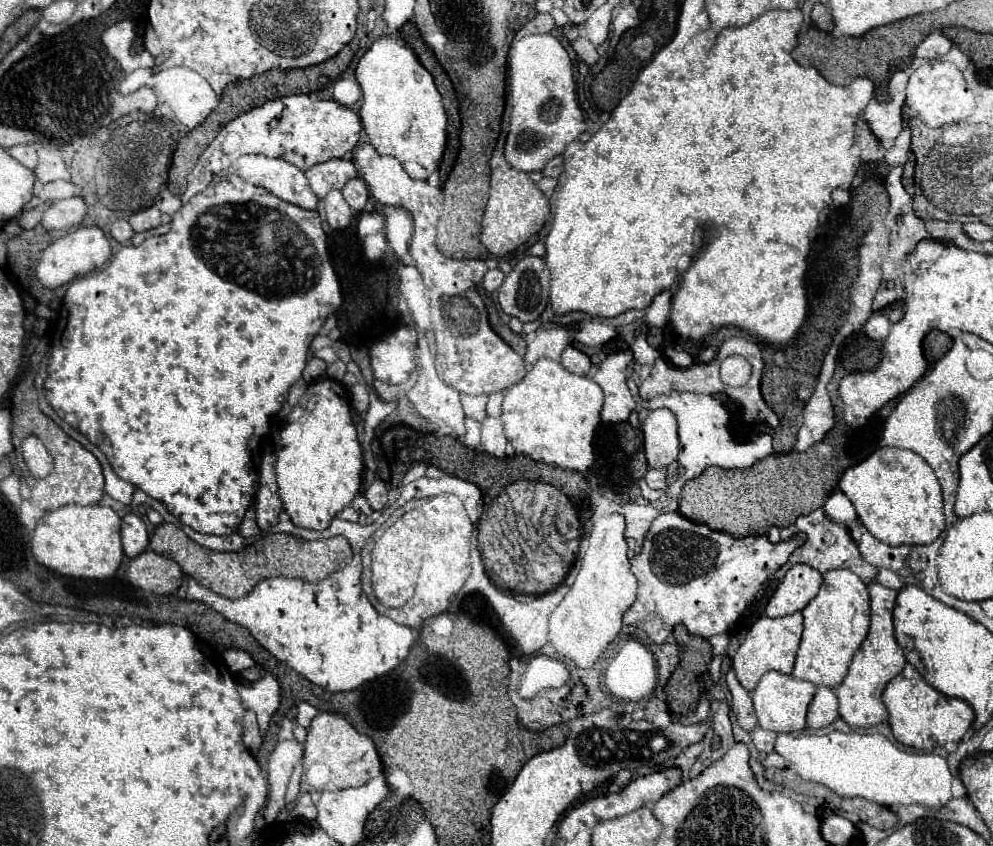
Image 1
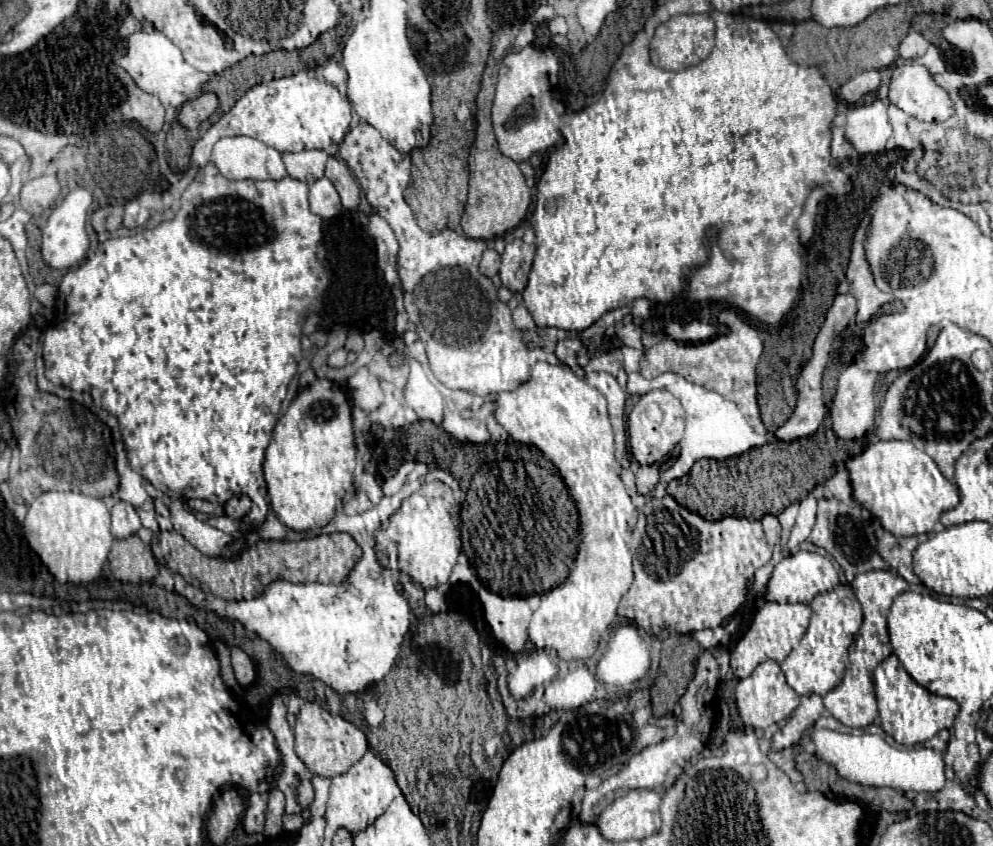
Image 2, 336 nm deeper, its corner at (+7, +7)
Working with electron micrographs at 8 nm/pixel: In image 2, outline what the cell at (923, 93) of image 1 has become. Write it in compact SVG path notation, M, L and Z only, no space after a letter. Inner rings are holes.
M898 57L895 61L887 96L889 96L891 104L895 104L903 112L907 112L923 122L943 122L953 114L953 104L949 100L949 94L933 82L931 72L925 66L919 66L913 60L903 60Z

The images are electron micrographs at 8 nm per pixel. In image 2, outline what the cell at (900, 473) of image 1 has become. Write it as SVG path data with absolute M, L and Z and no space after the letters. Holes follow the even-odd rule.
M870 433L868 438L867 448L859 456L847 460L853 498L879 518L883 528L891 534L915 536L931 532L939 516L959 504L957 486L941 474L931 456L915 448L911 442L883 442L875 433Z

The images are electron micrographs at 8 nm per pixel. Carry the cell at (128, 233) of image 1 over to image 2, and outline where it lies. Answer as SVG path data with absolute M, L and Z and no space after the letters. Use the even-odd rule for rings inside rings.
M105 206L99 208L91 214L91 224L95 232L105 234L105 232L115 232L123 222L123 206Z

